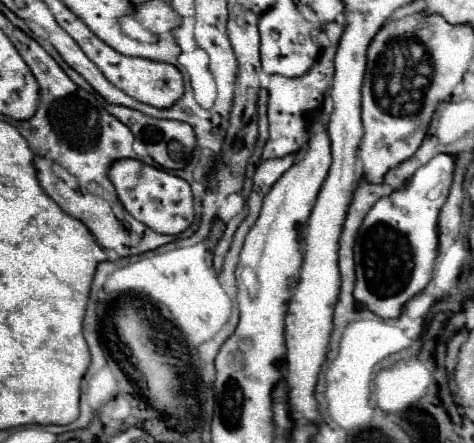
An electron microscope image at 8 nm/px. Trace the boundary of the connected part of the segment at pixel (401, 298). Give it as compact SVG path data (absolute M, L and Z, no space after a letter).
M437 154L407 178L405 186L375 202L367 212L355 244L355 302L381 318L399 318L407 300L431 280L437 258L437 218L455 172L451 154Z

